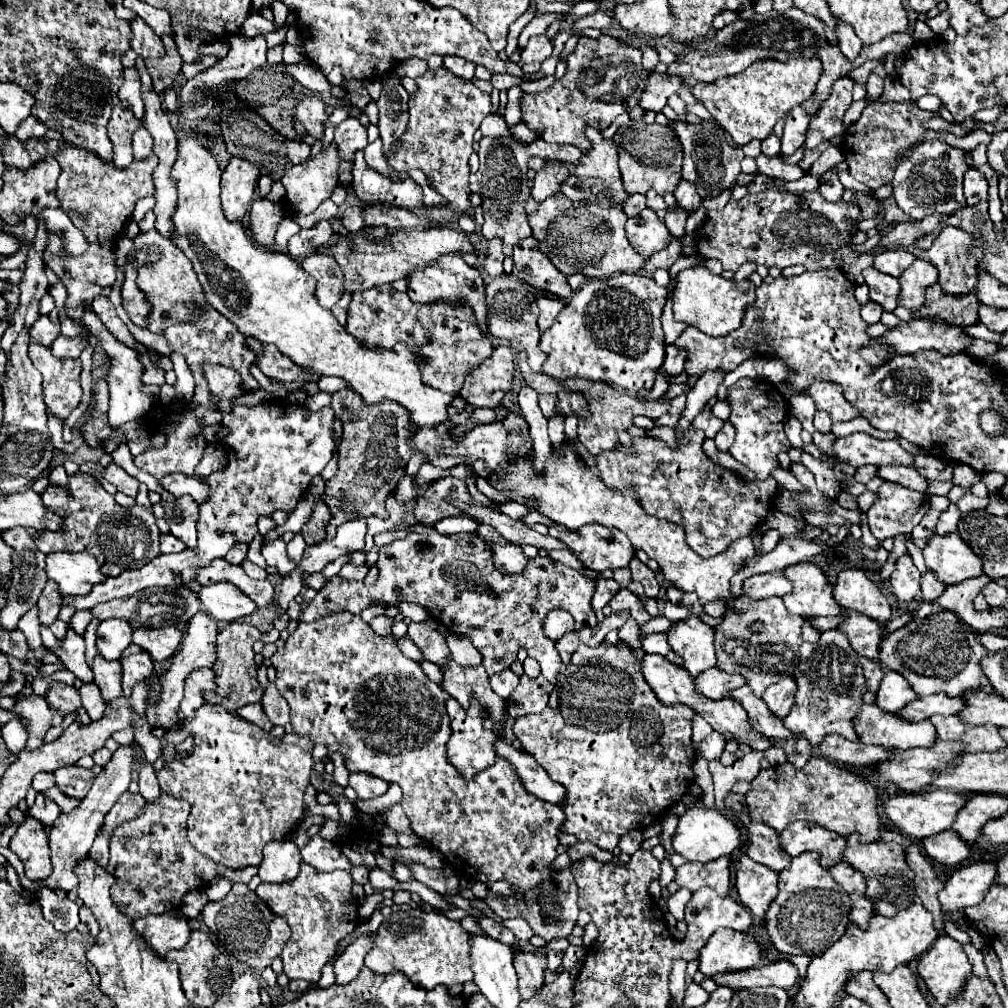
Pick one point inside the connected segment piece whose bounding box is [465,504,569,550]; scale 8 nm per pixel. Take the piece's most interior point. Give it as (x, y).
(517, 531)

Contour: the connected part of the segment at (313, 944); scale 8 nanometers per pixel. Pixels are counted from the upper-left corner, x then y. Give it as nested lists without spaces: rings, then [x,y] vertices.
[[[303,862],[299,876],[293,882],[281,884],[259,884],[257,896],[273,910],[273,914],[285,918],[291,926],[291,938],[281,952],[283,970],[291,980],[303,978],[317,984],[321,978],[321,968],[333,956],[337,942],[345,938],[357,924],[357,900],[351,894],[353,878],[351,872],[317,872]]]

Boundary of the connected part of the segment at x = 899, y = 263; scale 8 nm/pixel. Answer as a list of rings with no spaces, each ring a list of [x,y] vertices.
[[[895,248],[895,250],[885,250],[885,252],[877,254],[873,266],[877,270],[881,270],[883,274],[899,278],[913,262],[915,262],[915,256],[911,252],[907,252],[903,248]]]

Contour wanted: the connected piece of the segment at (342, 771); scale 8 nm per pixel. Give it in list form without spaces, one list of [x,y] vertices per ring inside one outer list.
[[[331,754],[331,762],[335,764],[335,770],[333,770],[333,782],[345,788],[345,786],[347,786],[347,776],[349,776],[349,770],[345,768],[343,756],[339,756],[339,754]]]

